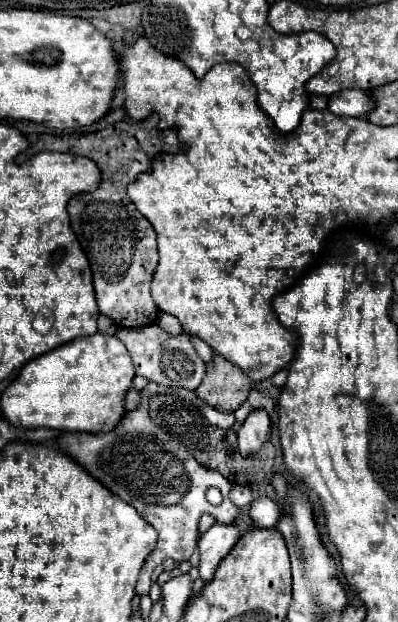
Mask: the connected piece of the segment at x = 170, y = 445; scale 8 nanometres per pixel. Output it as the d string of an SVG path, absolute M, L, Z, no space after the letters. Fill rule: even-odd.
M148 382L142 392L146 392L148 398L156 394L166 394L162 396L162 402L158 404L158 408L152 412L154 420L150 418L148 402L144 404L140 402L138 408L126 412L124 418L118 422L118 426L110 432L102 432L102 434L70 432L58 438L58 444L64 452L68 452L74 460L78 460L106 488L110 488L122 500L132 504L138 510L138 514L156 528L158 544L142 566L142 572L136 584L138 596L148 594L148 582L152 578L152 572L166 558L174 558L176 562L182 562L192 556L200 534L198 522L202 514L212 514L222 524L230 524L238 516L238 508L228 498L232 484L216 470L208 470L198 462L194 462L192 454L180 444L180 440L172 438L172 434L182 424L182 416L186 414L186 410L192 408L192 402L200 410L204 410L202 406L206 406L206 402L202 402L196 392L174 388L174 392L170 394L168 386L160 386L154 382ZM210 486L218 486L218 490L222 492L224 500L220 506L212 506L206 500L206 490Z

